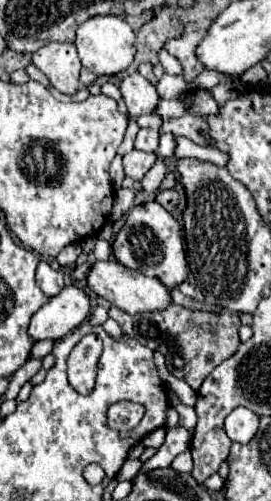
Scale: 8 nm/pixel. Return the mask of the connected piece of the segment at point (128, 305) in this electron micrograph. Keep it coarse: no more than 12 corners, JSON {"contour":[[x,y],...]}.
{"contour":[[94,261],[88,287],[136,315],[170,305],[168,289],[118,261]]}

